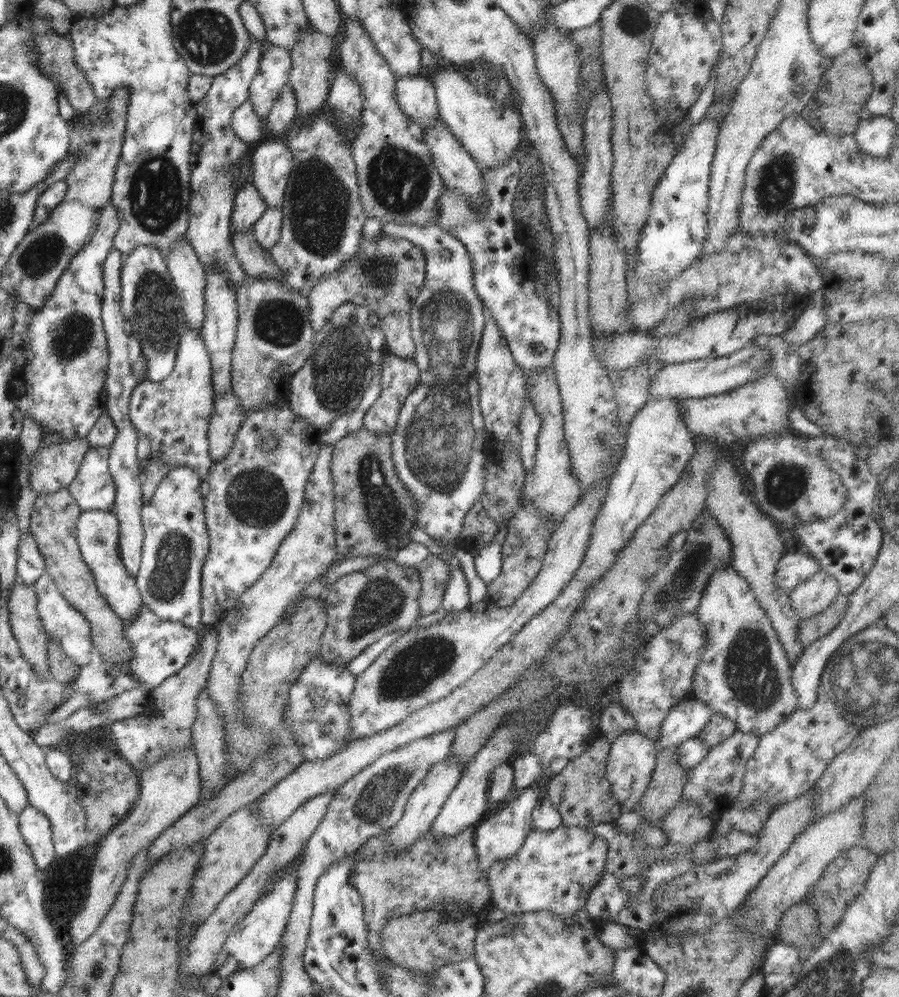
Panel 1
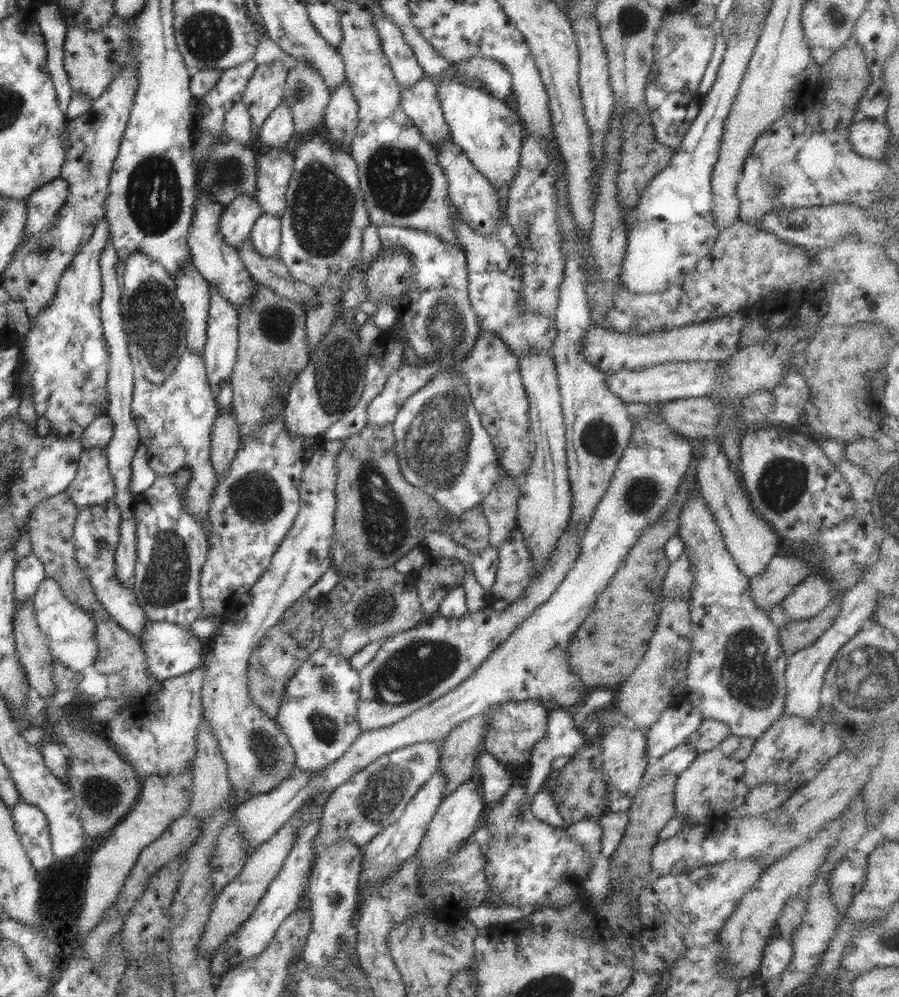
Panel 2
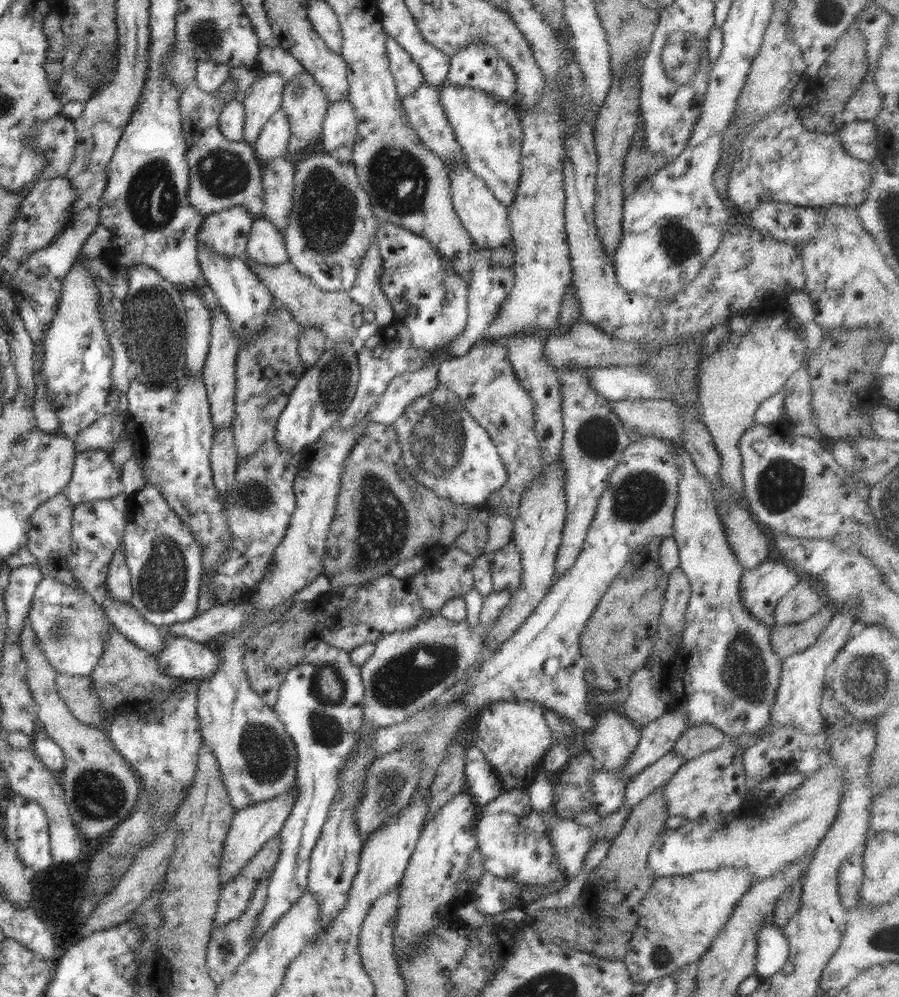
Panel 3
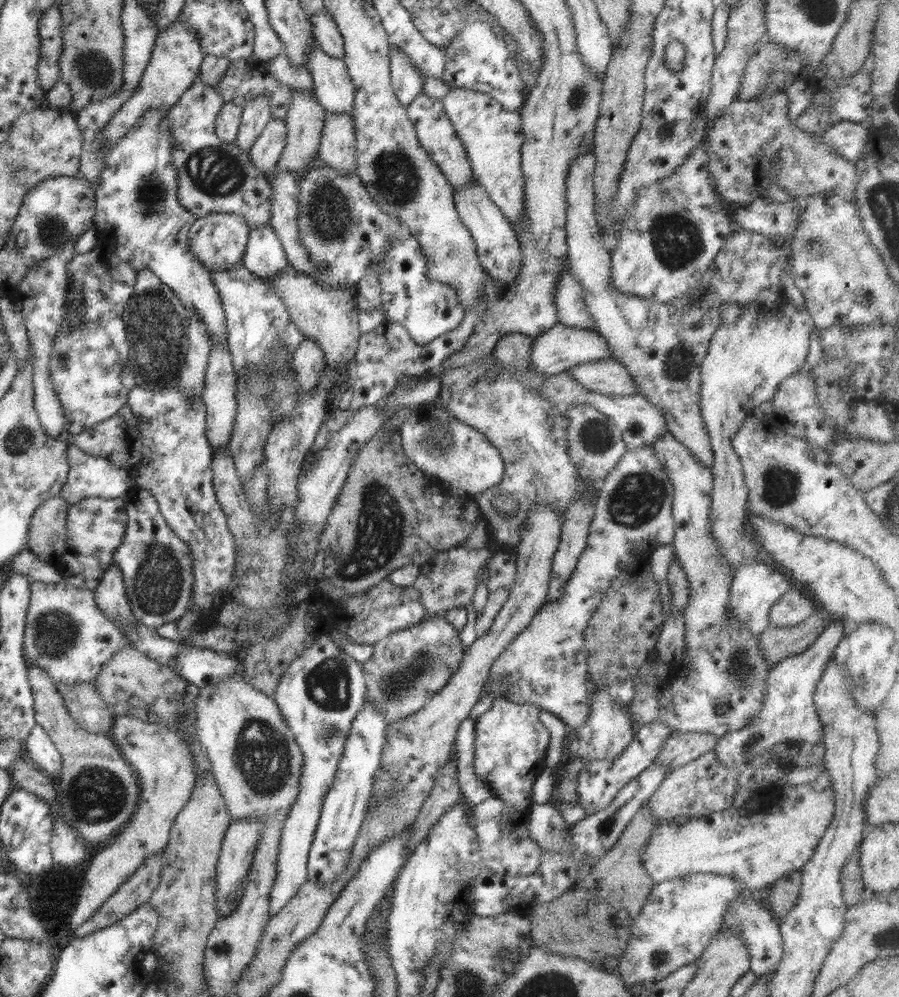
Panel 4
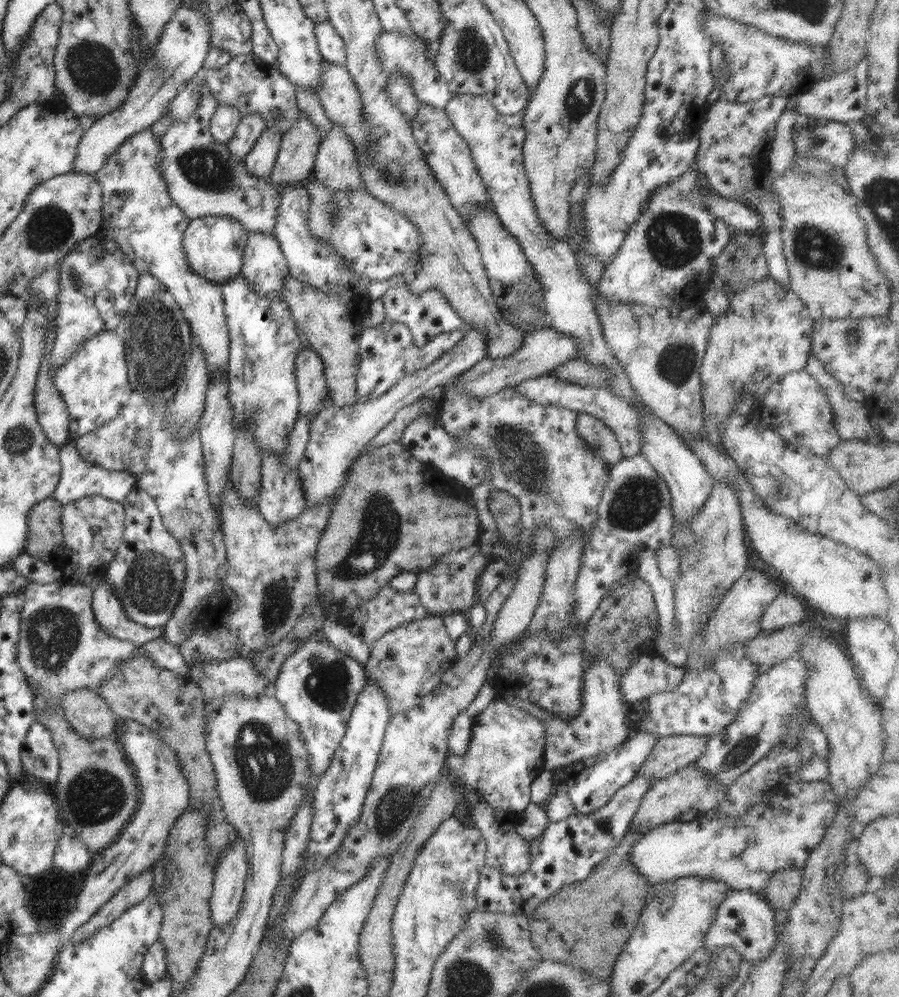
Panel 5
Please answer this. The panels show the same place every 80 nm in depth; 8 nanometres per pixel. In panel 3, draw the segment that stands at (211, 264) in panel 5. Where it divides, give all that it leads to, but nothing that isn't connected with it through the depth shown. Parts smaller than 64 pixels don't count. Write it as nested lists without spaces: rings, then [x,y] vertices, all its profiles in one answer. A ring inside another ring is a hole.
[[[243,206],[215,212],[202,219],[197,242],[224,256],[244,258],[253,216]]]

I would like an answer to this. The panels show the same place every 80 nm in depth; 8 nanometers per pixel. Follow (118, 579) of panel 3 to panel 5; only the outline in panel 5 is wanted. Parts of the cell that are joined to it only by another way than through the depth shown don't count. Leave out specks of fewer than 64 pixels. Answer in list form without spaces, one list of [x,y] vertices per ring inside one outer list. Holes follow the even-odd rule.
[[[106,578],[100,580],[91,602],[96,622],[106,634],[129,640],[137,646],[137,652],[145,654],[143,646],[149,640],[163,636],[163,627],[151,629],[130,620],[115,592]]]

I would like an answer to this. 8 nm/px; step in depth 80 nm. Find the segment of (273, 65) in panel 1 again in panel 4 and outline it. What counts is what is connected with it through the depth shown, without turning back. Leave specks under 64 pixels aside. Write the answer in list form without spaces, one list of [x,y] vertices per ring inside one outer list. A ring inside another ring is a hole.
[[[268,95],[256,97],[249,101],[243,109],[241,123],[234,142],[244,150],[256,142],[272,114],[272,99]]]

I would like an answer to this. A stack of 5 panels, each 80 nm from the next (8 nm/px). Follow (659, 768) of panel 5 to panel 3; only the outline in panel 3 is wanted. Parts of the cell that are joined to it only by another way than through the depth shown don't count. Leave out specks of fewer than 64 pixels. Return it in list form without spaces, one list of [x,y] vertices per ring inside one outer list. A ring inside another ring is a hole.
[[[709,725],[691,727],[676,739],[671,752],[677,752],[686,761],[696,758],[703,752],[718,748],[724,741],[728,740],[725,734]]]

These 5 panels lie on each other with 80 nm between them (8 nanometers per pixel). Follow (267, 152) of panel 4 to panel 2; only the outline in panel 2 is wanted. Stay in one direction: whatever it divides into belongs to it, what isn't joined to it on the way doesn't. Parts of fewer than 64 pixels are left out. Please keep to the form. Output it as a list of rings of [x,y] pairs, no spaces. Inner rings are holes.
[[[282,100],[260,128],[258,133],[260,146],[266,150],[290,148],[294,127],[292,111],[286,105],[286,101]]]

